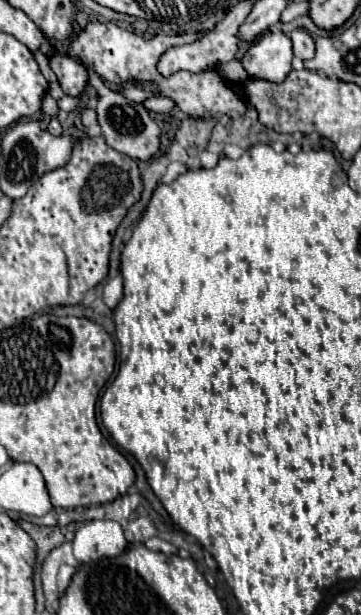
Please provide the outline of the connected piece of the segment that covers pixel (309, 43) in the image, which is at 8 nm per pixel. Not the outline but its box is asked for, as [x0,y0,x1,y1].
[289,28,315,60]

